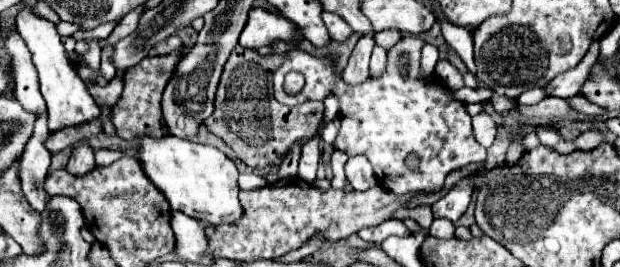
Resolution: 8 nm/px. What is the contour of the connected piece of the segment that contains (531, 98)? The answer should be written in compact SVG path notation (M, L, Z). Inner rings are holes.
M543 89L525 91L525 93L521 93L521 95L515 99L515 103L517 103L517 105L535 105L535 103L539 103L539 101L545 97L541 91L543 91Z

